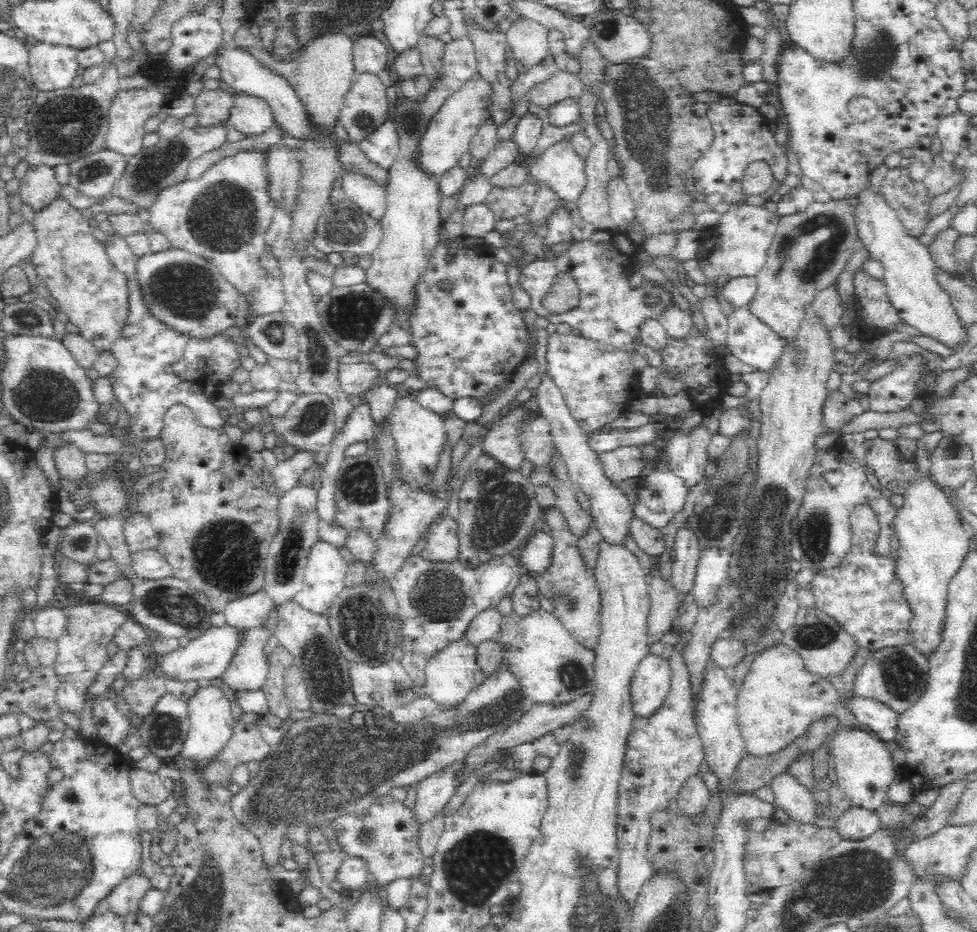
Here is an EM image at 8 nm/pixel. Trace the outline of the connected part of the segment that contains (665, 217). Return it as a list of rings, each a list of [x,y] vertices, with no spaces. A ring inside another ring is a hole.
[[[650,57],[629,59],[620,64],[604,60],[602,76],[594,82],[585,82],[579,74],[558,69],[550,78],[534,86],[528,96],[531,102],[549,109],[562,101],[578,101],[586,93],[592,93],[594,99],[602,102],[606,110],[606,119],[612,127],[615,139],[618,141],[617,154],[619,164],[624,165],[624,179],[634,202],[635,218],[640,223],[644,241],[652,236],[660,234],[674,234],[680,231],[688,231],[697,226],[697,216],[690,214],[688,205],[694,200],[681,183],[679,175],[686,172],[694,161],[704,154],[704,151],[712,146],[714,129],[707,117],[698,117],[693,110],[694,101],[690,93],[682,88],[678,77],[667,70],[660,61]]]

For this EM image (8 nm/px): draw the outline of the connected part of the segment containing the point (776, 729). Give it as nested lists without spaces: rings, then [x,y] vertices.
[[[776,642],[758,652],[737,692],[738,725],[747,753],[761,756],[779,752],[794,739],[803,736],[812,724],[822,718],[830,717],[830,714],[834,714],[836,719],[842,718],[844,708],[838,703],[837,697],[838,692],[829,686],[825,677],[812,674],[806,668],[803,658],[784,643]]]

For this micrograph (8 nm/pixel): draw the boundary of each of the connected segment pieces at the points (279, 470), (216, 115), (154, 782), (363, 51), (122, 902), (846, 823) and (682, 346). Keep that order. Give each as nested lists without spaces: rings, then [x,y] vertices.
[[[295,453],[288,460],[278,462],[269,470],[269,479],[265,484],[272,483],[278,494],[296,486],[307,468],[315,464],[315,454]]]
[[[203,90],[200,95],[194,97],[194,112],[196,124],[199,127],[207,127],[218,121],[229,118],[231,95],[224,90]]]
[[[133,768],[130,776],[134,796],[141,804],[157,806],[170,796],[162,783],[163,780],[156,773]]]
[[[363,33],[358,37],[353,46],[353,61],[357,74],[373,72],[378,74],[380,70],[387,68],[388,47],[370,33]]]
[[[140,868],[130,876],[123,878],[122,882],[107,896],[106,905],[116,914],[127,915],[139,910],[139,902],[152,888],[151,880]]]
[[[851,807],[836,819],[835,830],[841,840],[862,842],[877,832],[879,821],[874,811]]]
[[[692,322],[692,328],[690,328],[690,332],[688,332],[686,336],[676,338],[675,336],[667,334],[666,345],[658,351],[662,357],[662,365],[658,369],[660,376],[658,377],[658,386],[656,389],[660,390],[660,394],[662,394],[660,397],[670,398],[682,394],[686,396],[688,404],[690,404],[687,408],[684,408],[684,410],[678,412],[678,416],[676,416],[678,420],[686,420],[686,418],[690,418],[694,412],[701,412],[702,416],[713,416],[714,409],[720,409],[720,412],[723,411],[723,409],[721,409],[722,400],[724,400],[724,396],[726,396],[730,386],[728,383],[730,382],[731,373],[725,369],[724,358],[714,352],[713,347],[714,342],[710,333],[707,330],[700,330],[698,326],[693,326]]]

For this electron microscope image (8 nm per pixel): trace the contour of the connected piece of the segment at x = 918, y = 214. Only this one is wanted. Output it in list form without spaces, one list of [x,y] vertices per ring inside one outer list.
[[[898,165],[888,169],[880,187],[906,232],[920,237],[923,233],[923,219],[931,202],[924,182],[912,181],[907,167]]]

